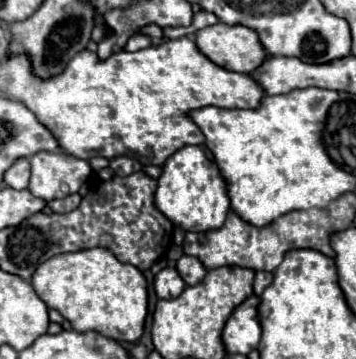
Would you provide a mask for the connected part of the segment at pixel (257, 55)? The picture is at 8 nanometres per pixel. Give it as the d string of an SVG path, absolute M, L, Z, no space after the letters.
M215 23L215 25L203 27L203 29L195 31L195 45L215 65L229 69L229 71L237 71L237 73L251 73L267 57L261 43L259 43L257 33L249 27L243 27L243 25L231 27L231 25L225 25L225 23Z

